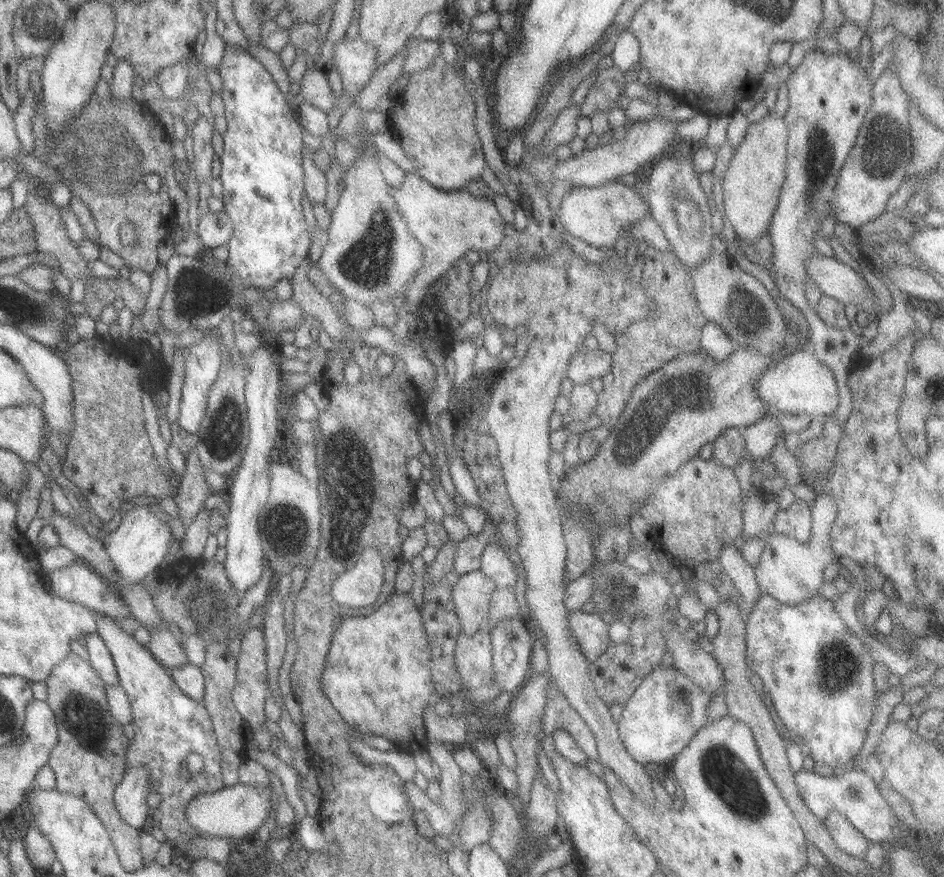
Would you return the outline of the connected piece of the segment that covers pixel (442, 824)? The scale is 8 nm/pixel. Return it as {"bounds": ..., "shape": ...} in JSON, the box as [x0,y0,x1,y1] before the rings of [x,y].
{"bounds":[402,743,465,836],"shape":[[[428,743],[426,746],[426,753],[429,758],[434,761],[440,769],[439,790],[440,799],[437,802],[431,802],[424,791],[420,791],[413,782],[402,782],[404,793],[407,795],[408,801],[411,803],[412,810],[421,810],[427,816],[427,822],[433,829],[435,834],[443,834],[446,836],[451,832],[457,833],[458,822],[465,814],[464,800],[462,800],[462,791],[460,776],[462,772],[460,768],[454,763],[453,757],[449,752],[449,746],[444,743]]]}

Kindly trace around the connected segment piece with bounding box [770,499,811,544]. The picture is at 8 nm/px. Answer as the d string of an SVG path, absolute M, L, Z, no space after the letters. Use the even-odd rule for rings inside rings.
M802 500L794 501L784 509L783 522L772 522L770 532L785 534L803 544L810 535L810 507Z

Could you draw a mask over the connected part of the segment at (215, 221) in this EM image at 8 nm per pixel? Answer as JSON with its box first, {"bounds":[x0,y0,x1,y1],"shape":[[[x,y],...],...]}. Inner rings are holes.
{"bounds":[197,212,232,248],"shape":[[[207,212],[205,216],[198,218],[197,236],[203,248],[215,248],[223,246],[231,238],[232,222],[230,218],[221,212]]]}

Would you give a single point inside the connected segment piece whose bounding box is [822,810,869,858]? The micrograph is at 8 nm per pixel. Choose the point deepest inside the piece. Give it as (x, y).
(848, 840)

